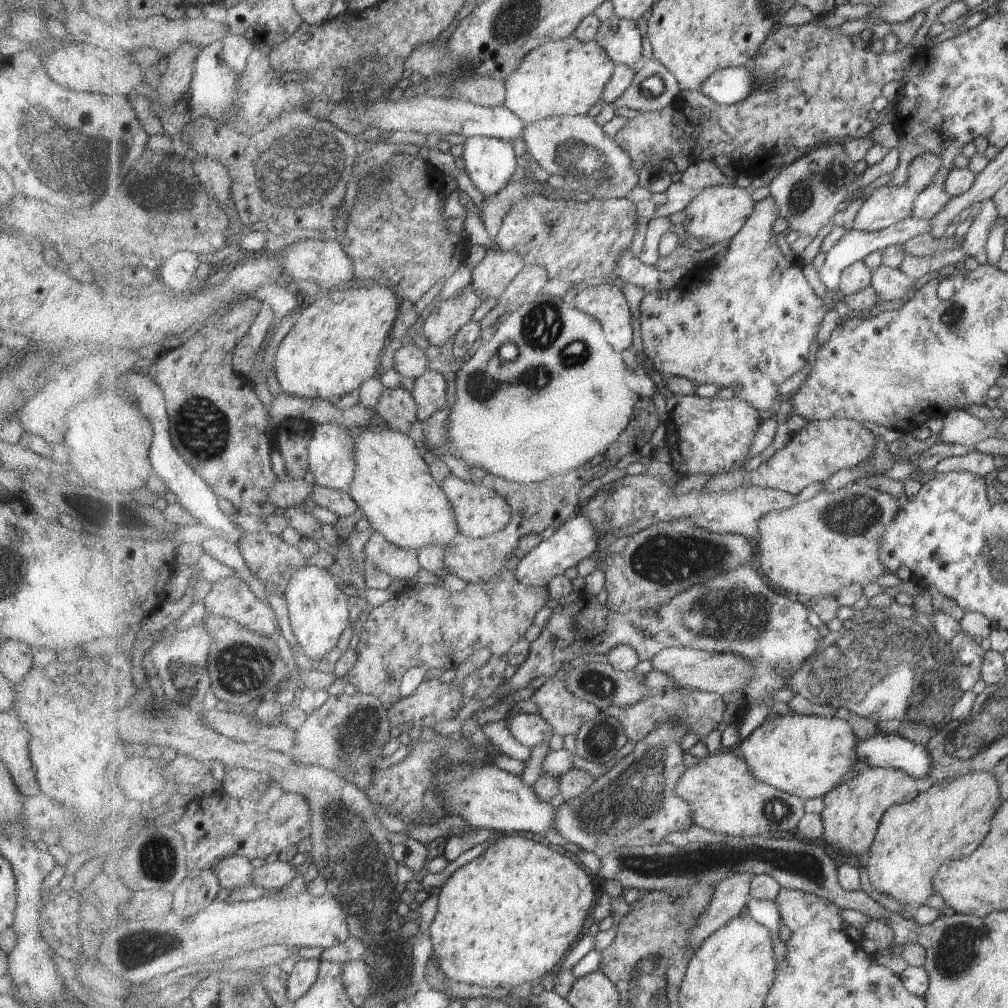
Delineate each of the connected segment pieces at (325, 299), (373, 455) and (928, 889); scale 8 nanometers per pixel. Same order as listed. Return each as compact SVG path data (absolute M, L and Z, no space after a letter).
M378 283L369 287L365 285L359 287L343 286L339 289L335 289L318 296L314 303L305 306L301 311L301 314L297 316L296 323L283 338L276 350L273 366L275 368L275 374L279 382L279 386L281 386L286 393L299 398L329 399L333 402L335 402L341 395L349 394L349 392L353 393L355 390L361 388L361 386L363 386L369 379L373 379L377 376L383 348L385 348L387 338L389 338L389 334L391 334L391 330L393 330L393 322L395 322L395 318L397 318L397 310L400 310L399 306L397 306L397 302L401 302L401 300L397 300L397 292L388 284L380 285Z
M385 424L377 425L375 428L351 428L350 434L354 437L355 443L356 475L347 490L373 528L382 533L387 540L408 551L421 552L423 547L431 543L441 543L444 547L453 543L460 533L454 506L442 485L430 473L430 466L424 459L424 454L415 446L415 442L407 433L392 429Z
M990 771L968 772L954 779L940 780L915 795L911 802L895 805L883 815L878 834L871 845L866 869L868 880L879 892L905 902L914 910L934 894L933 878L947 861L969 856L982 842L990 828L990 820L999 806L1000 794Z

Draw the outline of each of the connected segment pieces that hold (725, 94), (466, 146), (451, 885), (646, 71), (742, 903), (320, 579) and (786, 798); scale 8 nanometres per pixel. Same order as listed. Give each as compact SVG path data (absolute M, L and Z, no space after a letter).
M744 65L737 68L727 67L711 75L699 92L715 103L734 105L743 102L754 93L756 80L756 75L747 70Z
M474 136L463 143L465 170L485 199L509 186L522 160L517 158L510 142L495 137Z
M507 835L500 837L490 845L484 853L457 869L450 878L440 888L440 903L438 913L432 927L430 928L433 954L438 961L441 970L455 982L465 982L477 984L487 988L514 987L521 986L525 982L535 980L539 976L547 976L557 970L557 962L572 950L573 942L580 938L579 934L585 932L585 920L590 920L595 905L595 886L591 878L587 878L587 872L571 860L569 855L563 856L561 852L555 852L549 846L543 846L539 842L534 842L531 838L518 835Z
M652 57L636 71L631 86L613 105L616 108L632 108L639 113L660 111L677 103L680 92L675 75Z
M737 873L718 884L706 913L692 929L689 948L694 954L714 932L743 912L743 908L747 906L754 878L755 875L751 873Z
M307 564L293 573L287 585L287 604L293 632L297 634L307 658L314 666L327 652L335 650L339 638L349 628L349 597L337 586L327 569Z
M729 752L713 753L694 767L687 767L679 779L677 794L692 806L694 824L733 837L792 834L806 815L803 798L755 778L745 758Z

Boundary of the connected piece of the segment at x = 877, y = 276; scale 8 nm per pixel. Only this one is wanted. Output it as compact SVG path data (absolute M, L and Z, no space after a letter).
M881 264L872 271L872 287L876 290L878 298L882 300L899 300L905 302L907 291L913 281L902 278L899 269Z

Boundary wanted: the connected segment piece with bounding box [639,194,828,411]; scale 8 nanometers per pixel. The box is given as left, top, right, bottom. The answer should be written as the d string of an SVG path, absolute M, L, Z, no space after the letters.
M770 194L756 203L741 232L731 240L725 258L707 266L701 278L696 280L695 274L685 275L673 289L644 295L639 307L643 352L661 375L681 377L696 386L714 384L719 389L732 388L733 397L748 402L757 410L777 409L775 398L779 386L807 364L811 342L821 331L828 311L805 278L803 266L793 264L782 251L780 238L773 232L778 216L778 201Z

